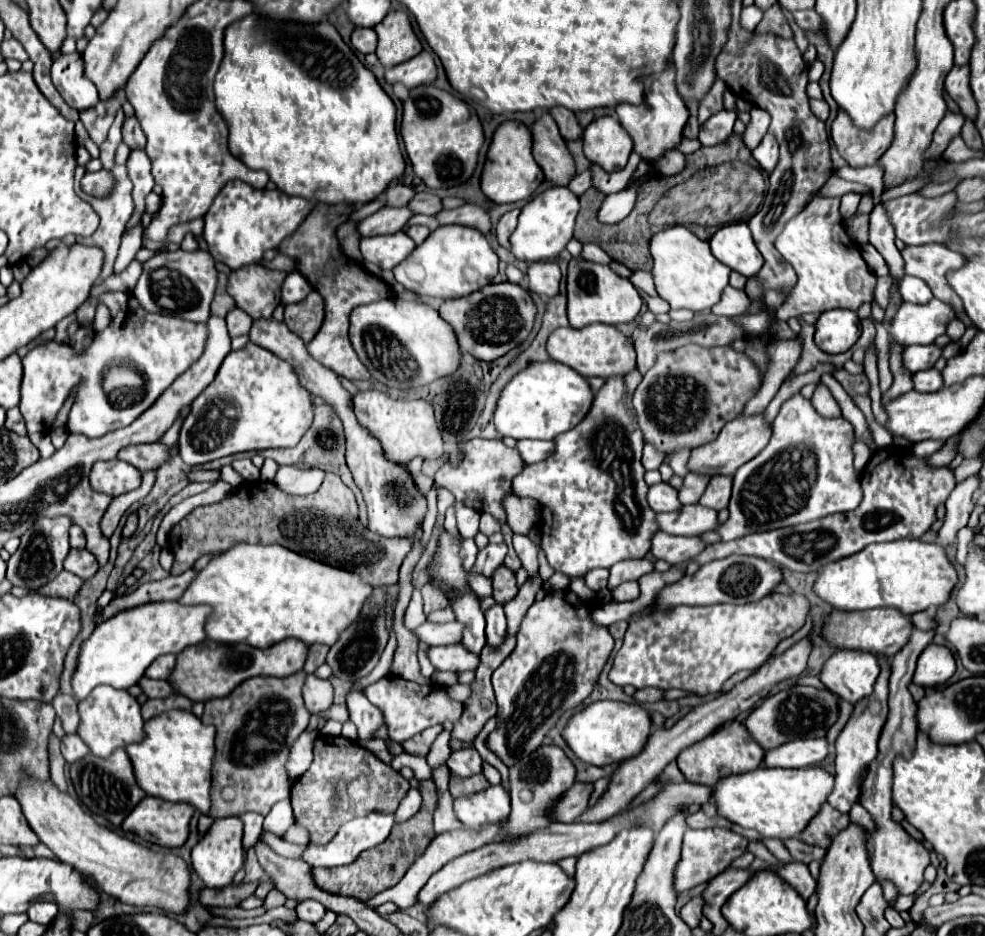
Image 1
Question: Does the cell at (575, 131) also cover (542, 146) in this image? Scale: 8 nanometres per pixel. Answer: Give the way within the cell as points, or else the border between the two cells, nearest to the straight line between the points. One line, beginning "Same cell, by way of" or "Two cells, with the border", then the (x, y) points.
Two cells, with the border (550, 110), (550, 114), (553, 116), (553, 119), (555, 120), (557, 127), (559, 128), (561, 137), (563, 137), (563, 139), (566, 142)

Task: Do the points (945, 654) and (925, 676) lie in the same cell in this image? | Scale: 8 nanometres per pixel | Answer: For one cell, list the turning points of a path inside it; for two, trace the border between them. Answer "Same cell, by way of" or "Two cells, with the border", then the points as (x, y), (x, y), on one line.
Same cell, by way of (934, 663)

